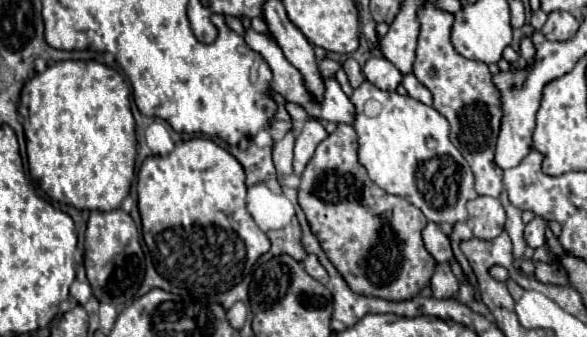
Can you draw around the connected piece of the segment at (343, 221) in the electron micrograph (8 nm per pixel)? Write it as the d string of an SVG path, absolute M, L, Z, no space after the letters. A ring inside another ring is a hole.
M339 125L335 133L321 141L321 145L315 149L311 161L307 163L301 175L301 183L297 187L297 201L309 221L313 235L319 239L327 259L335 265L335 269L341 273L341 277L345 279L349 289L353 289L353 293L361 293L365 297L379 297L387 301L413 299L415 295L419 295L421 289L429 285L437 265L433 255L425 249L421 237L427 219L409 201L385 193L369 179L365 167L359 163L357 147L357 133L351 125Z

